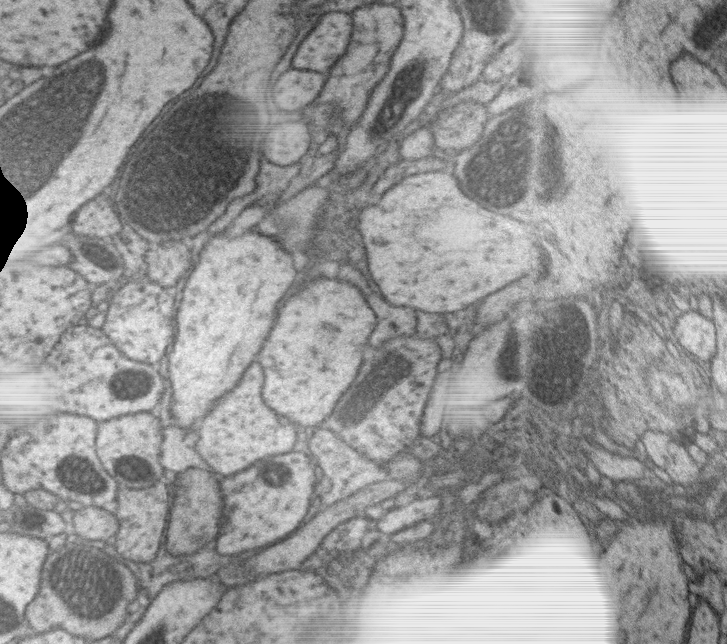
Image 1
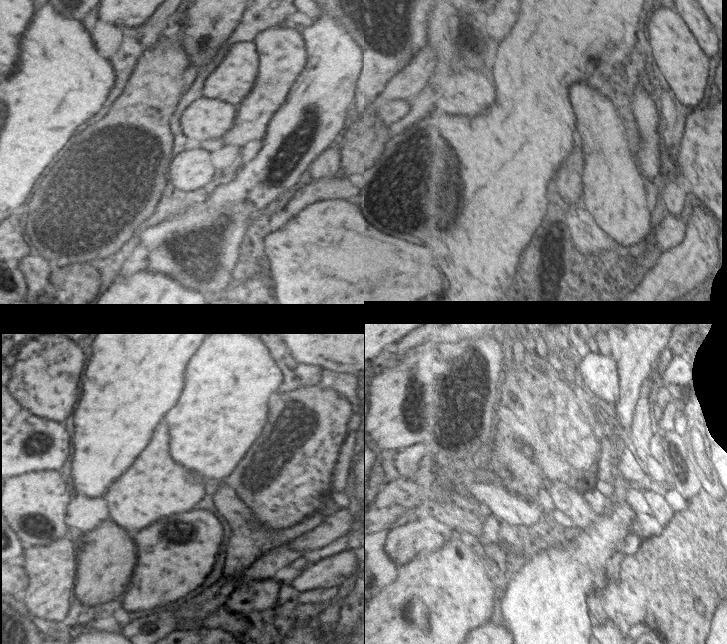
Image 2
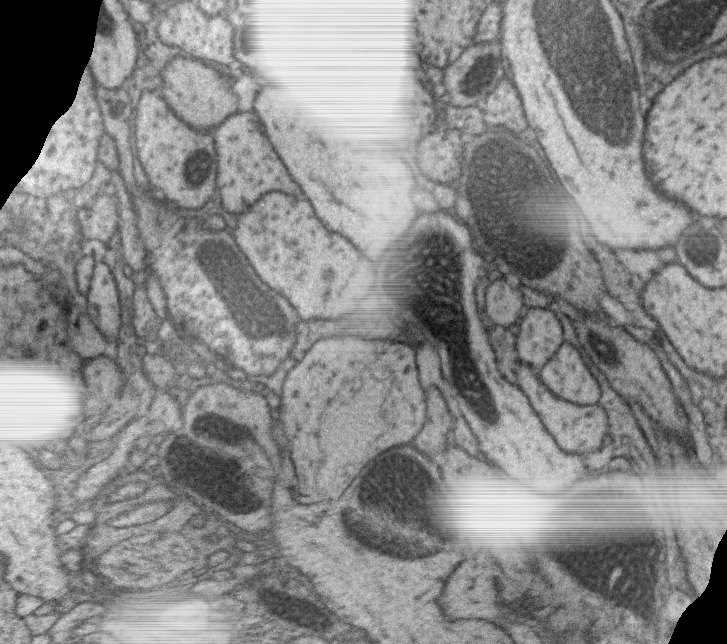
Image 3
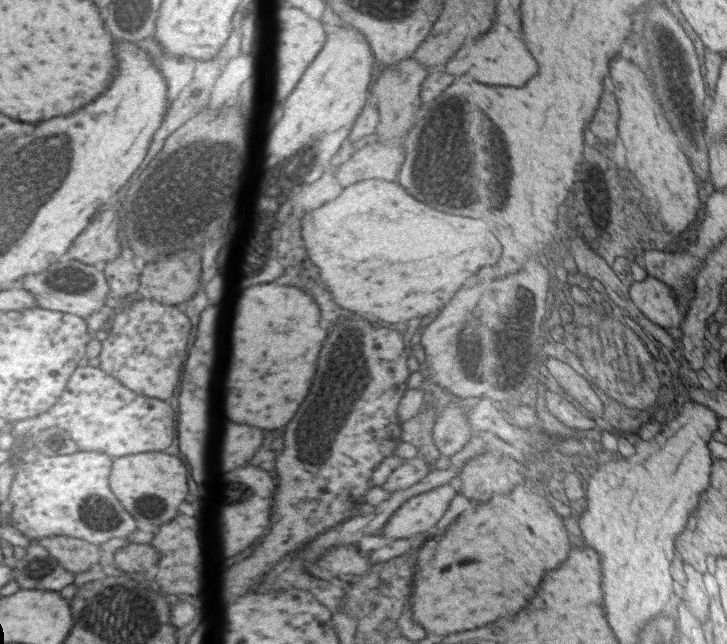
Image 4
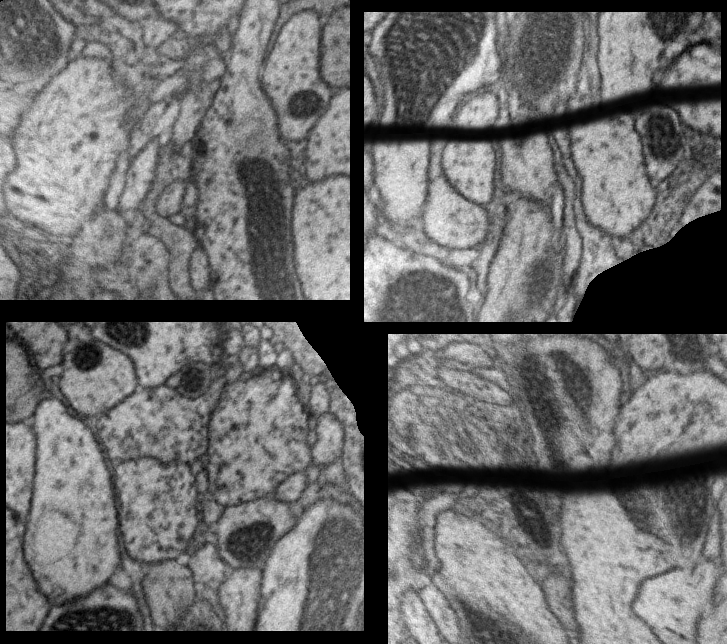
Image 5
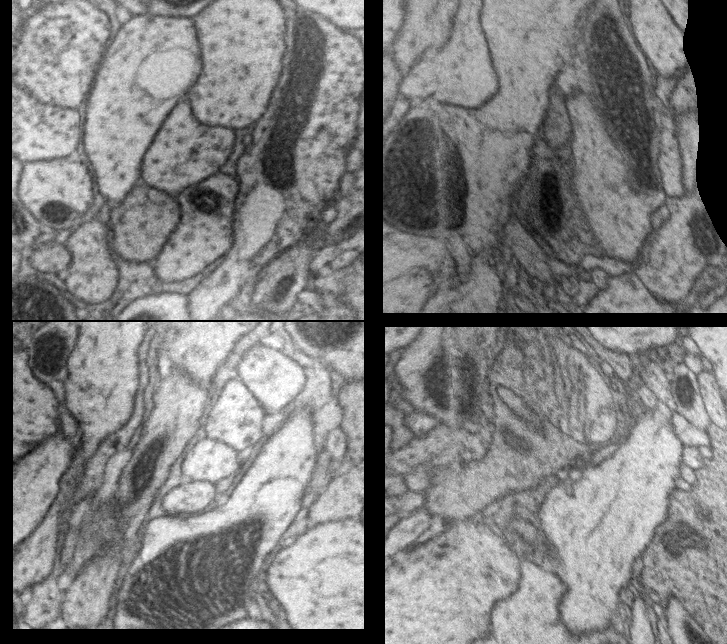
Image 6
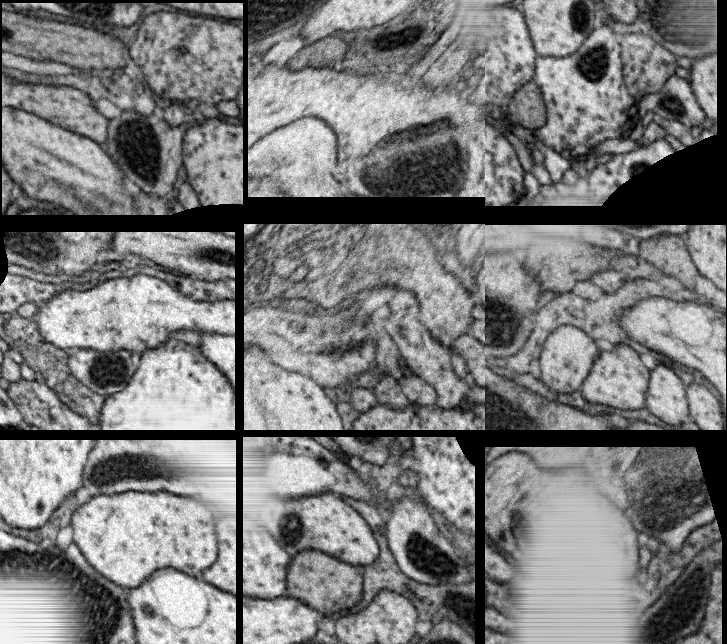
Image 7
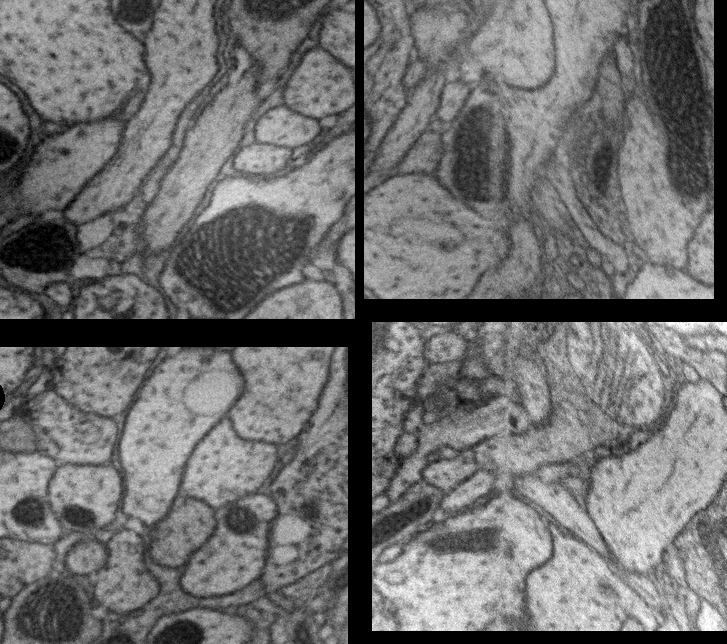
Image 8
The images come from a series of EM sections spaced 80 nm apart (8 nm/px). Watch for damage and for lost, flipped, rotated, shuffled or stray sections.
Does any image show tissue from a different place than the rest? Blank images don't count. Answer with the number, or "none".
none

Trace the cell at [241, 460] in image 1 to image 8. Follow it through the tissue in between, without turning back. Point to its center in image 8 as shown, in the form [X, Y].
[222, 468]

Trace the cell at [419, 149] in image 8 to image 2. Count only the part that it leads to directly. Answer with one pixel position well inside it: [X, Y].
[331, 188]

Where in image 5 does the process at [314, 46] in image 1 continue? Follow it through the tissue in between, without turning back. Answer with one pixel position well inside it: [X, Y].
[468, 166]

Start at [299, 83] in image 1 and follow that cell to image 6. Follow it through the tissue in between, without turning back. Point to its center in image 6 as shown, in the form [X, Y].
[209, 461]

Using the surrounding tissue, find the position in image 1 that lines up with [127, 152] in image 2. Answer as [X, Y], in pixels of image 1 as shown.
[222, 125]

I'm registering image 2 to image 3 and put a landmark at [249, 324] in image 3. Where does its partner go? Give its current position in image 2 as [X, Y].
[305, 427]

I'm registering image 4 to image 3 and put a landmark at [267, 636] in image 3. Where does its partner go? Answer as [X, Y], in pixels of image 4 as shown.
[637, 224]

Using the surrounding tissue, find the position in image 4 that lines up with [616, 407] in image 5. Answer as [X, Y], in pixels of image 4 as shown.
[444, 312]

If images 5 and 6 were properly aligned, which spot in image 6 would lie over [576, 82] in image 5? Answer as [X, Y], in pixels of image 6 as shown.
[83, 484]

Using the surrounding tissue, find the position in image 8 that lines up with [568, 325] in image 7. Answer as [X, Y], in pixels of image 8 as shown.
[378, 35]

